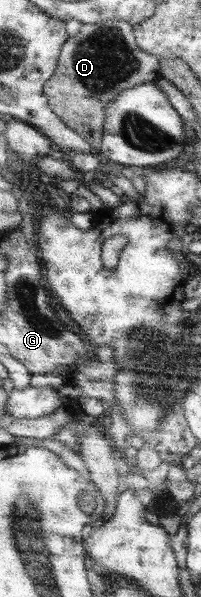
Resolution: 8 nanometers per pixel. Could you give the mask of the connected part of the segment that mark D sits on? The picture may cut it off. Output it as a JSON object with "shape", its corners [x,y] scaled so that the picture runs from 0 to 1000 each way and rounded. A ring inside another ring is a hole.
{"shape":[[[642,35],[408,40],[393,54],[318,72],[274,126],[234,136],[244,174],[338,213],[433,231],[493,253],[522,228],[532,179],[617,152],[786,134],[796,101],[682,75],[672,45]]]}

